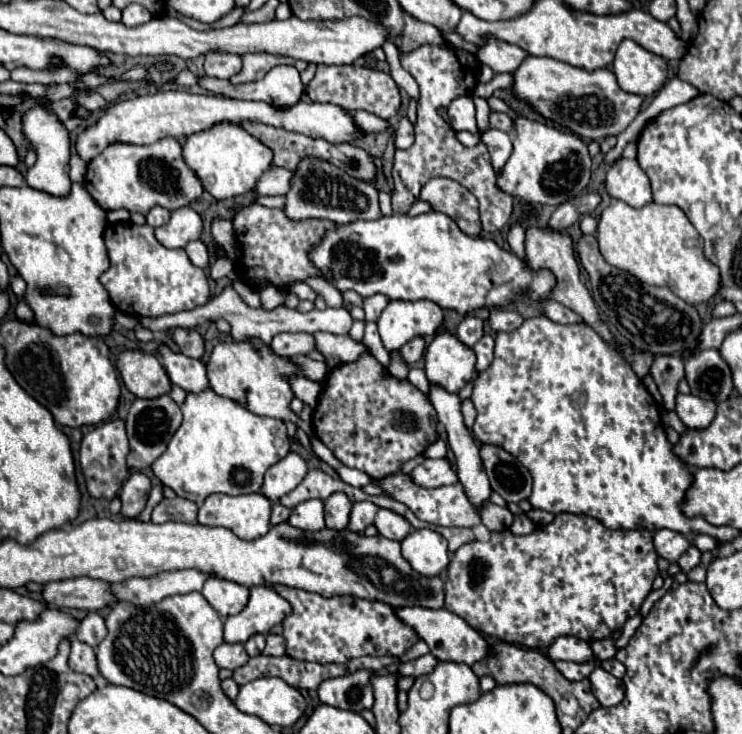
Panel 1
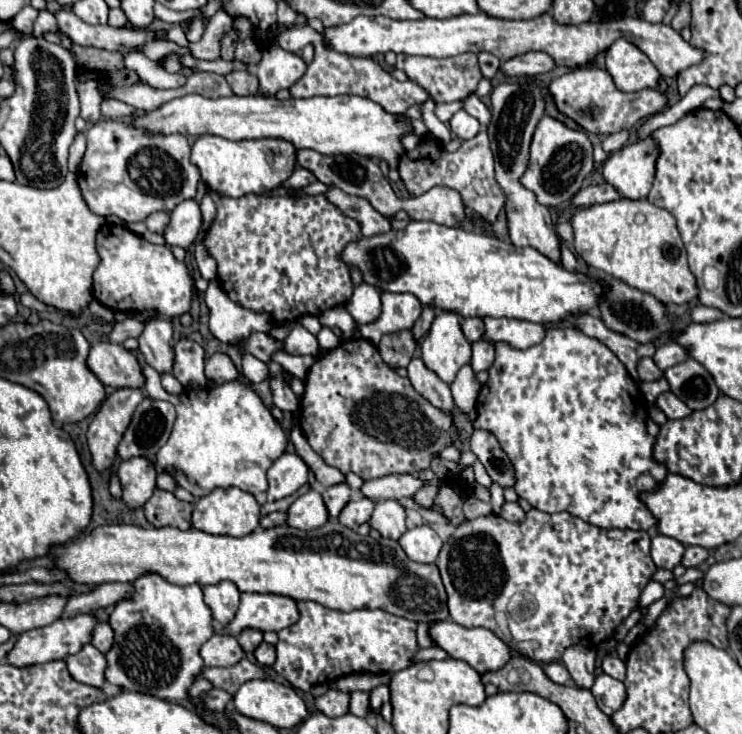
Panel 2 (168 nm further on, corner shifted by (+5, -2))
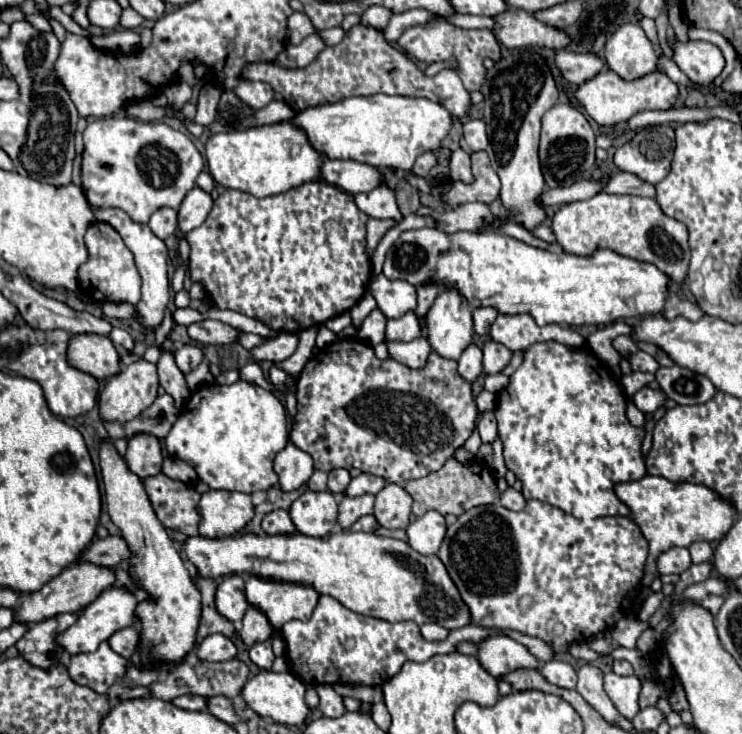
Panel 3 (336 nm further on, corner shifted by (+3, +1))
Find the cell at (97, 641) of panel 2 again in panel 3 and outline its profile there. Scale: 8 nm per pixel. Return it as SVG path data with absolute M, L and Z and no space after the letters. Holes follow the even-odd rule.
M123 627L123 629L115 631L107 639L107 643L115 653L129 659L133 655L133 651L137 651L137 631L133 627Z

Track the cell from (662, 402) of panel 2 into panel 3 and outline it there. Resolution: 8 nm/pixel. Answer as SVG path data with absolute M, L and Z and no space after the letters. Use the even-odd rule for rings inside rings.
M643 387L635 393L635 399L633 403L637 405L637 409L641 409L643 413L655 413L657 409L665 407L665 409L671 409L675 407L677 403L673 399L669 399L665 395L665 391L661 389L655 389L655 387Z

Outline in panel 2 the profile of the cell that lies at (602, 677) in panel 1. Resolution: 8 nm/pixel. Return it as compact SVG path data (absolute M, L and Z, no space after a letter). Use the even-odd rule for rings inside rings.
M607 674L597 676L597 680L595 680L593 688L591 688L591 694L595 696L599 708L609 716L615 714L623 706L625 698L627 698L625 684L621 680L615 680L615 678L607 676Z

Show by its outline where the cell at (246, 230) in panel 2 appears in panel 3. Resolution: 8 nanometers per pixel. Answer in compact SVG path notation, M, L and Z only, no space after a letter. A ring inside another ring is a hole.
M309 181L309 183L303 183L299 187L289 189L285 193L263 197L263 199L257 199L245 191L227 189L215 199L215 205L213 205L209 217L205 219L205 223L187 235L187 241L191 245L191 259L189 259L191 279L205 283L207 295L215 301L215 305L219 309L231 309L231 311L243 313L247 317L259 319L261 323L265 323L269 329L273 329L277 333L285 333L285 331L301 333L303 329L317 327L317 325L325 323L327 319L345 313L349 307L353 307L363 297L363 293L371 281L371 263L369 263L369 257L365 255L365 223L367 223L367 219L369 219L369 215L365 215L355 205L353 195L349 195L347 191L341 191L339 187L333 187L325 181Z

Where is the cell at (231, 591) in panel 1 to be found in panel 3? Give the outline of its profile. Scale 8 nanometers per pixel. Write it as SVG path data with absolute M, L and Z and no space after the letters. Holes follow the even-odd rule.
M229 575L225 579L221 579L221 583L217 585L217 593L215 593L215 607L217 611L229 619L229 621L241 621L245 609L249 607L249 603L245 603L245 583L243 577L239 575Z

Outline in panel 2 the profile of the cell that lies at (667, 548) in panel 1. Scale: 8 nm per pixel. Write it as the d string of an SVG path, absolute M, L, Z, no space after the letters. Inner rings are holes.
M655 534L651 538L651 556L653 556L653 562L657 568L673 570L677 564L681 564L683 550L685 550L685 546L681 542L677 542L675 538L669 538L663 534Z

